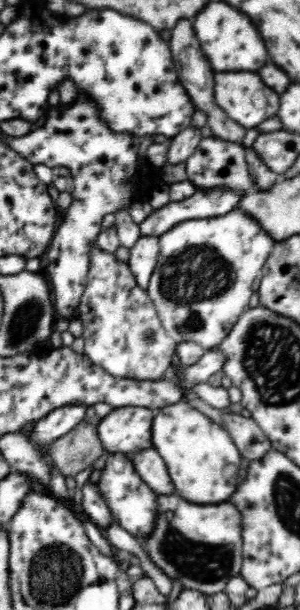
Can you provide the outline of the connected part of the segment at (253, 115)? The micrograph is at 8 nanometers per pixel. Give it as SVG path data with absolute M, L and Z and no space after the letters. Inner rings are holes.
M220 72L220 74L214 74L214 82L216 82L216 86L214 86L216 104L228 114L228 118L242 124L244 129L256 128L260 122L263 123L264 120L276 116L278 106L280 106L280 102L278 102L280 96L272 88L268 88L258 74L252 74L252 72L226 72L226 74L222 74ZM256 92L262 92L260 100L256 100Z

